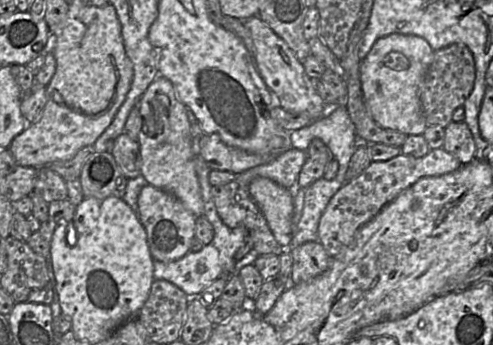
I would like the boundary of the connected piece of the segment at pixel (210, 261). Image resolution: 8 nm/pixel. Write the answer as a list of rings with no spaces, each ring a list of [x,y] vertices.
[[[200,154],[196,155],[196,157],[194,156],[194,162],[198,181],[201,187],[202,199],[204,202],[204,215],[214,228],[214,237],[212,241],[209,244],[204,245],[200,251],[189,251],[186,255],[178,260],[170,262],[153,260],[154,279],[163,279],[173,283],[183,290],[183,292],[189,296],[189,299],[191,299],[191,297],[200,298],[200,293],[218,277],[221,277],[223,274],[238,274],[242,267],[248,264],[253,264],[258,257],[256,251],[252,248],[242,259],[239,261],[235,260],[235,254],[237,250],[244,245],[245,238],[248,235],[248,230],[244,226],[229,228],[223,223],[222,219],[218,215],[211,192],[211,184],[208,178],[211,169]]]

